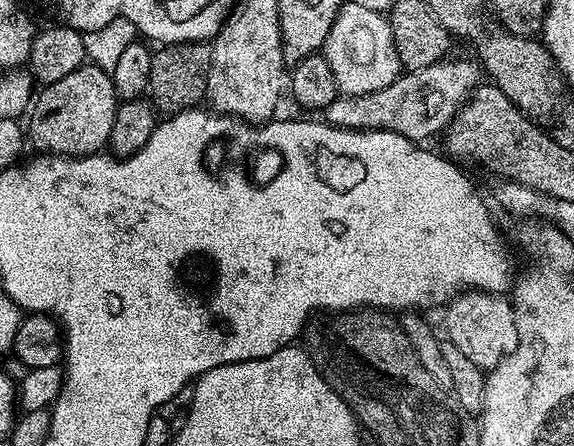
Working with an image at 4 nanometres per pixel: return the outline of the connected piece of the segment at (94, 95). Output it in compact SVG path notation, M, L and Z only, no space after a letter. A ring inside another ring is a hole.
M81 65L66 73L62 81L47 84L41 91L44 92L39 92L30 111L32 124L26 127L31 146L33 143L37 152L73 157L95 155L103 143L105 146L111 140L118 96L109 72L95 65Z

